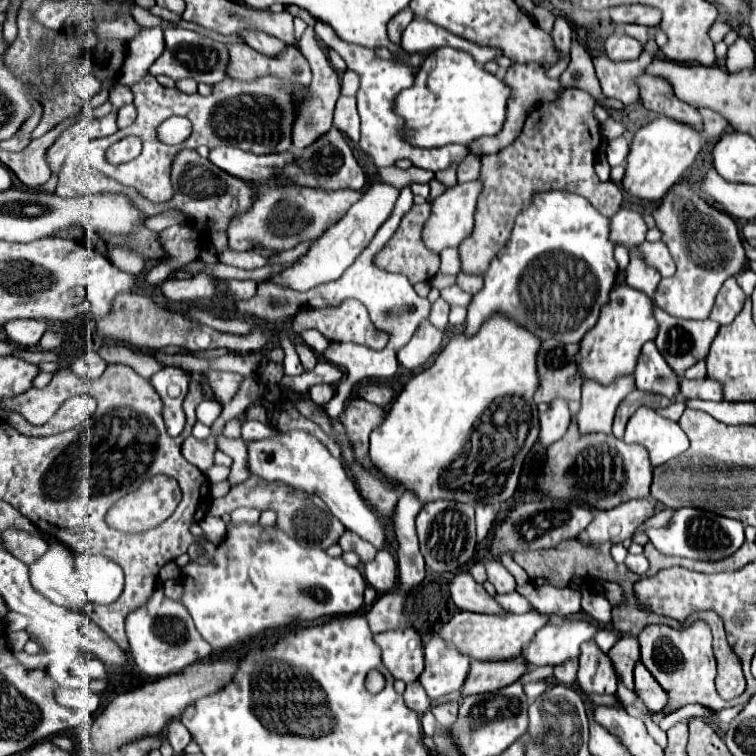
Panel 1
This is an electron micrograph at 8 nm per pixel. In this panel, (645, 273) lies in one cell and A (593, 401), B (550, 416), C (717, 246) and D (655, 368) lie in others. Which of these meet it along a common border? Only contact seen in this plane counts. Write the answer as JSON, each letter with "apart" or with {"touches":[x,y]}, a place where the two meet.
{"A":"apart","B":"apart","C":{"touches":[656,287]},"D":"apart"}

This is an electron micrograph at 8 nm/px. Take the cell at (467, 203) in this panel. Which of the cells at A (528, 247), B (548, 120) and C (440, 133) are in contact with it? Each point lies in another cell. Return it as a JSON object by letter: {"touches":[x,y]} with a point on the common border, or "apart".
{"A":"apart","B":{"touches":[474,213]},"C":"apart"}

